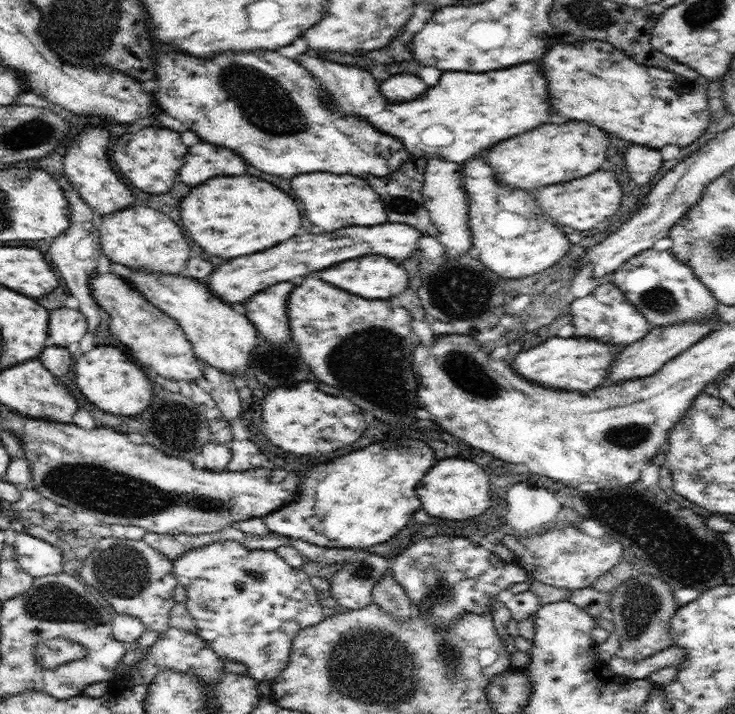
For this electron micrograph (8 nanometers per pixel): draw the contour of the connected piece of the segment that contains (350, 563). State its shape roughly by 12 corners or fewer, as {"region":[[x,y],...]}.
{"region":[[357,550],[330,580],[348,610],[368,606],[388,558]]}

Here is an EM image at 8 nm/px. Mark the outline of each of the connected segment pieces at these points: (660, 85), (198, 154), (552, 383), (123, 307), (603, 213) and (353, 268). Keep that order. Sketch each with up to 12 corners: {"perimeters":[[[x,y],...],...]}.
{"perimeters":[[[554,44],[553,114],[658,150],[708,128],[698,80]],[[190,146],[182,182],[240,176],[246,162],[228,148]],[[555,336],[510,362],[537,385],[586,392],[607,383],[617,353]],[[93,274],[110,332],[146,366],[195,382],[196,358],[180,325],[126,278]],[[612,170],[536,190],[556,224],[590,230],[620,210]],[[370,254],[320,278],[362,298],[390,298],[409,285],[394,260]]]}

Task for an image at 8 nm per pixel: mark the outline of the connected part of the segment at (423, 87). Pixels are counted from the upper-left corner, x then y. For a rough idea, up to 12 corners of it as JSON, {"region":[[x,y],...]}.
{"region":[[395,74],[380,83],[390,102],[410,102],[429,86],[413,74]]}

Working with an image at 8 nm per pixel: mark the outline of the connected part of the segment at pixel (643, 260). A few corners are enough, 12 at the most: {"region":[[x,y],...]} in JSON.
{"region":[[669,250],[609,277],[652,327],[719,319],[718,300]]}

